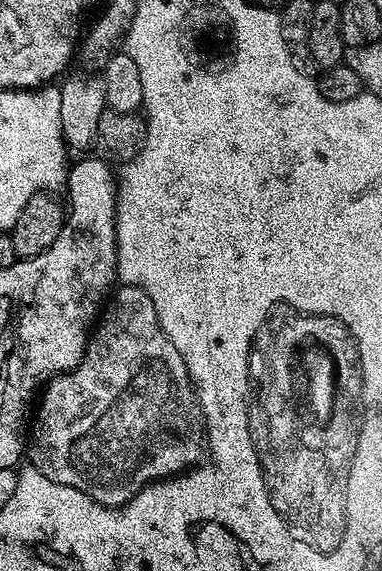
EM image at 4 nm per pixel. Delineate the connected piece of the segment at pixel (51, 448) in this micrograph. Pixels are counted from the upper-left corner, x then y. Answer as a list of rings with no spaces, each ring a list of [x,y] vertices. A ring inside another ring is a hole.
[[[121,285],[119,289],[111,295],[110,301],[107,303],[108,311],[105,314],[103,311],[102,317],[95,323],[84,355],[77,365],[72,370],[56,375],[43,387],[42,397],[39,399],[40,407],[38,407],[38,402],[34,410],[34,421],[30,426],[31,465],[35,469],[41,470],[50,480],[75,490],[81,490],[84,494],[105,504],[129,502],[144,487],[159,483],[161,480],[191,467],[195,463],[192,461],[200,454],[200,446],[202,450],[206,442],[206,426],[202,421],[200,408],[196,401],[196,392],[192,389],[192,378],[188,375],[188,369],[178,348],[174,348],[174,344],[170,344],[170,336],[166,336],[166,332],[162,332],[162,328],[158,324],[158,312],[154,312],[154,300],[150,300],[150,296],[146,296],[146,292],[137,286]]]

